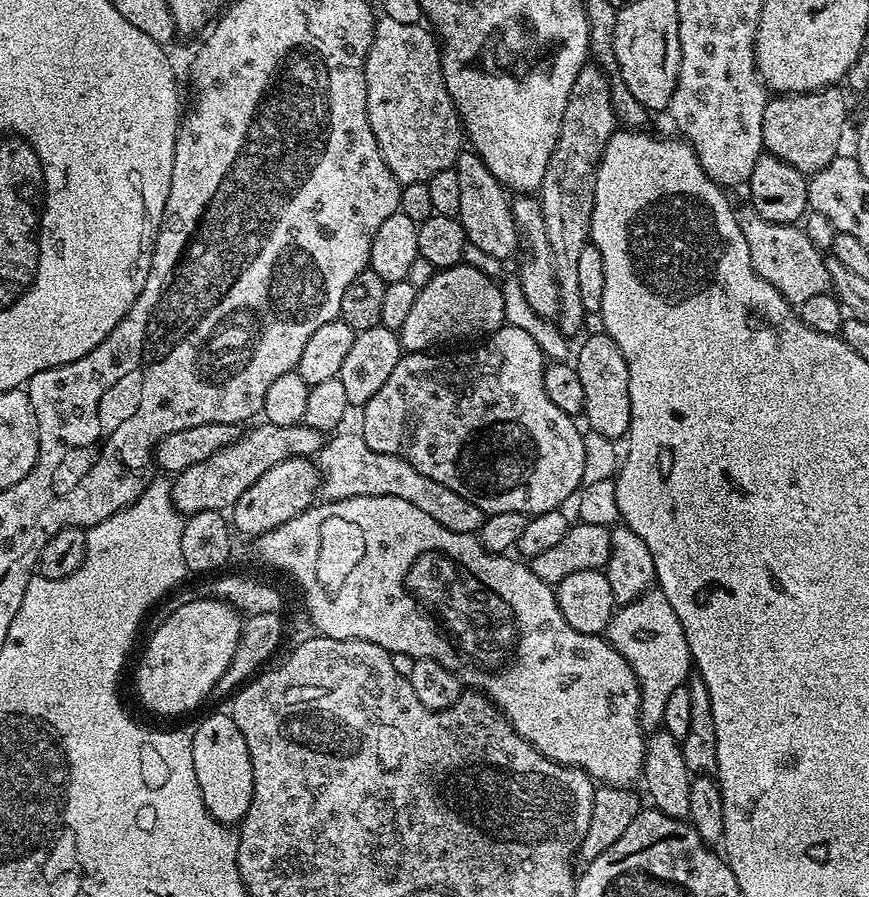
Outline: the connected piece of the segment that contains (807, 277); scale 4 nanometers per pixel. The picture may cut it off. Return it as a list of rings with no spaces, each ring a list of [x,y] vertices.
[[[750,206],[741,207],[738,219],[742,226],[742,234],[746,238],[746,246],[750,246],[750,262],[753,270],[770,286],[777,288],[789,304],[798,306],[806,302],[806,298],[814,298],[814,294],[829,291],[830,281],[824,265],[825,257],[821,249],[815,248],[803,227],[796,224],[779,224],[768,222]]]

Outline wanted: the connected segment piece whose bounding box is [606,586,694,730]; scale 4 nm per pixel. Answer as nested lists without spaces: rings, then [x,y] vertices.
[[[653,586],[634,602],[619,605],[608,623],[606,639],[626,662],[630,662],[638,678],[641,721],[649,729],[659,729],[664,723],[667,699],[675,688],[685,687],[694,668],[682,622],[678,622],[678,614],[674,614],[670,602],[666,602],[666,594]]]

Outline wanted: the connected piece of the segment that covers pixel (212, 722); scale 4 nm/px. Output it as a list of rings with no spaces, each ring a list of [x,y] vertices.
[[[227,711],[212,712],[196,729],[191,729],[194,774],[198,778],[198,790],[202,790],[202,802],[208,813],[225,826],[239,825],[254,794],[254,766],[250,762],[250,750],[246,750],[246,738]]]

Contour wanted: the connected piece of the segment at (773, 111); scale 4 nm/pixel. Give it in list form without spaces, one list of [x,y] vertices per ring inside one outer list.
[[[840,86],[820,88],[817,92],[794,92],[776,94],[769,99],[766,114],[762,116],[762,138],[767,155],[777,156],[799,172],[811,174],[822,170],[841,151],[840,143],[844,140],[844,123],[848,120],[848,104],[844,101],[845,89]]]

